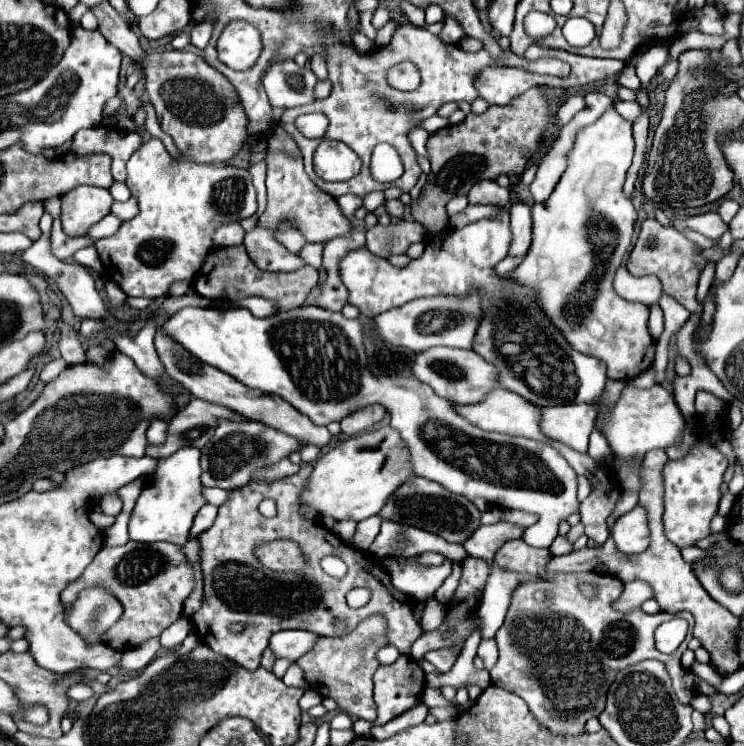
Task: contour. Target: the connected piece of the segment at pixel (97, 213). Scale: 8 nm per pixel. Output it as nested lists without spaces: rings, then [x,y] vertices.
[[[77,186],[63,196],[63,230],[67,236],[85,236],[93,224],[111,212],[113,198],[105,188]]]

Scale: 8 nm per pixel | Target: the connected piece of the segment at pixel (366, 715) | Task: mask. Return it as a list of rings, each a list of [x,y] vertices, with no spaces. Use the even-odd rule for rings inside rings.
[[[371,616],[343,638],[321,636],[315,648],[299,658],[299,666],[305,672],[309,686],[323,696],[331,696],[337,702],[339,710],[347,712],[353,720],[373,722],[377,718],[377,706],[373,702],[371,678],[379,668],[375,652],[381,646],[385,646],[385,620],[381,616]]]

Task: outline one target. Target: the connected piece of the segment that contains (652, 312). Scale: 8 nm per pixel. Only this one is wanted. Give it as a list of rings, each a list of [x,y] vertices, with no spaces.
[[[649,306],[648,327],[651,336],[657,340],[663,332],[663,312],[659,306]]]

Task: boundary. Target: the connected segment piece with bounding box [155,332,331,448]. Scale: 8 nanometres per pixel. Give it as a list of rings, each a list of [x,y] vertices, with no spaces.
[[[157,332],[157,336],[155,336],[155,348],[157,348],[157,354],[159,354],[167,374],[175,382],[179,382],[193,398],[201,398],[201,400],[207,400],[207,402],[213,402],[213,404],[221,404],[221,406],[225,406],[225,408],[229,408],[229,410],[233,410],[233,412],[237,412],[237,414],[241,414],[249,420],[259,420],[259,422],[263,422],[271,428],[277,428],[281,432],[289,434],[289,436],[295,436],[303,444],[315,444],[315,446],[321,448],[321,446],[327,446],[331,442],[331,434],[325,426],[313,424],[307,416],[297,412],[283,398],[277,398],[273,394],[261,394],[261,392],[249,390],[247,386],[241,386],[241,382],[237,382],[233,376],[193,358],[187,350],[183,350],[171,338],[165,338],[161,332]]]

